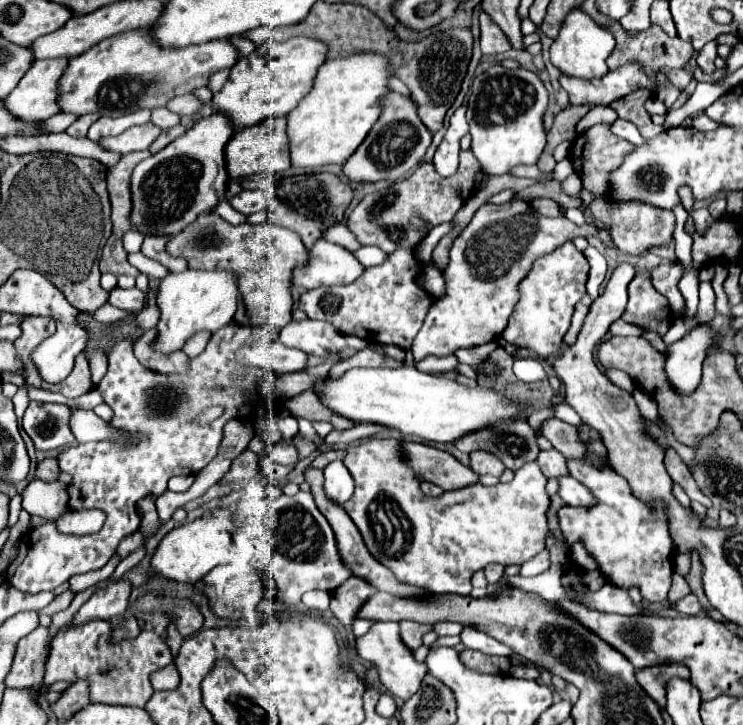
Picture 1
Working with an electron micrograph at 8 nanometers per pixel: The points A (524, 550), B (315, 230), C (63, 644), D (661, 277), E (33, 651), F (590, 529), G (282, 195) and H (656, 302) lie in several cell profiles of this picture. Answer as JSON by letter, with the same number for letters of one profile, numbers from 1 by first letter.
{"A":1,"B":2,"C":3,"D":4,"E":5,"F":6,"G":2,"H":7}

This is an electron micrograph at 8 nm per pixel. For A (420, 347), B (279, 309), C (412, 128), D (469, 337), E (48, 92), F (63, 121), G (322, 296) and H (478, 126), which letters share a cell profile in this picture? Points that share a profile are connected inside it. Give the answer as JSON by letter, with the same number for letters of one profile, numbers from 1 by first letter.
{"A":1,"B":2,"C":3,"D":1,"E":4,"F":5,"G":6,"H":7}

